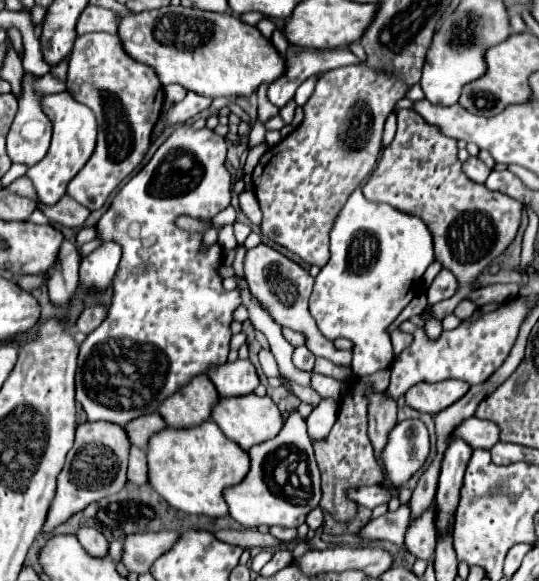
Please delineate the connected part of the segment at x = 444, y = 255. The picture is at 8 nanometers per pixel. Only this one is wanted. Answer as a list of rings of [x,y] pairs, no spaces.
[[[398,110],[396,116],[396,138],[382,152],[376,170],[364,182],[362,190],[366,200],[386,202],[406,214],[420,216],[430,228],[436,260],[460,280],[460,292],[456,292],[456,296],[432,304],[428,312],[422,314],[422,320],[442,320],[454,312],[468,292],[472,292],[472,282],[478,274],[510,246],[522,220],[522,204],[510,196],[488,190],[484,184],[468,180],[456,156],[456,140],[432,128],[420,114],[414,110]]]

